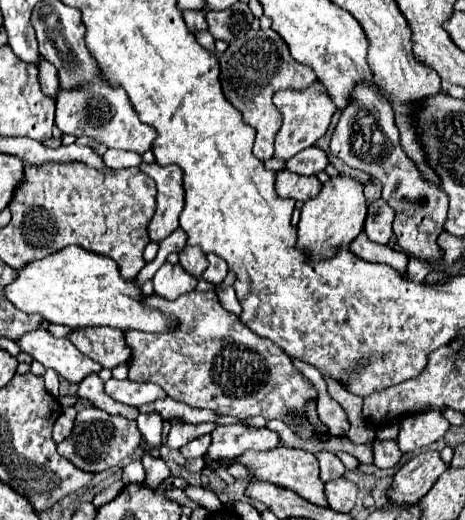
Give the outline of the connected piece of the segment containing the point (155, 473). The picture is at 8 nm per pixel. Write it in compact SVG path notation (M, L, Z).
M148 452L142 458L142 466L146 470L146 482L144 484L148 484L148 488L154 488L156 490L158 484L162 484L170 476L168 466L160 458L150 458Z

